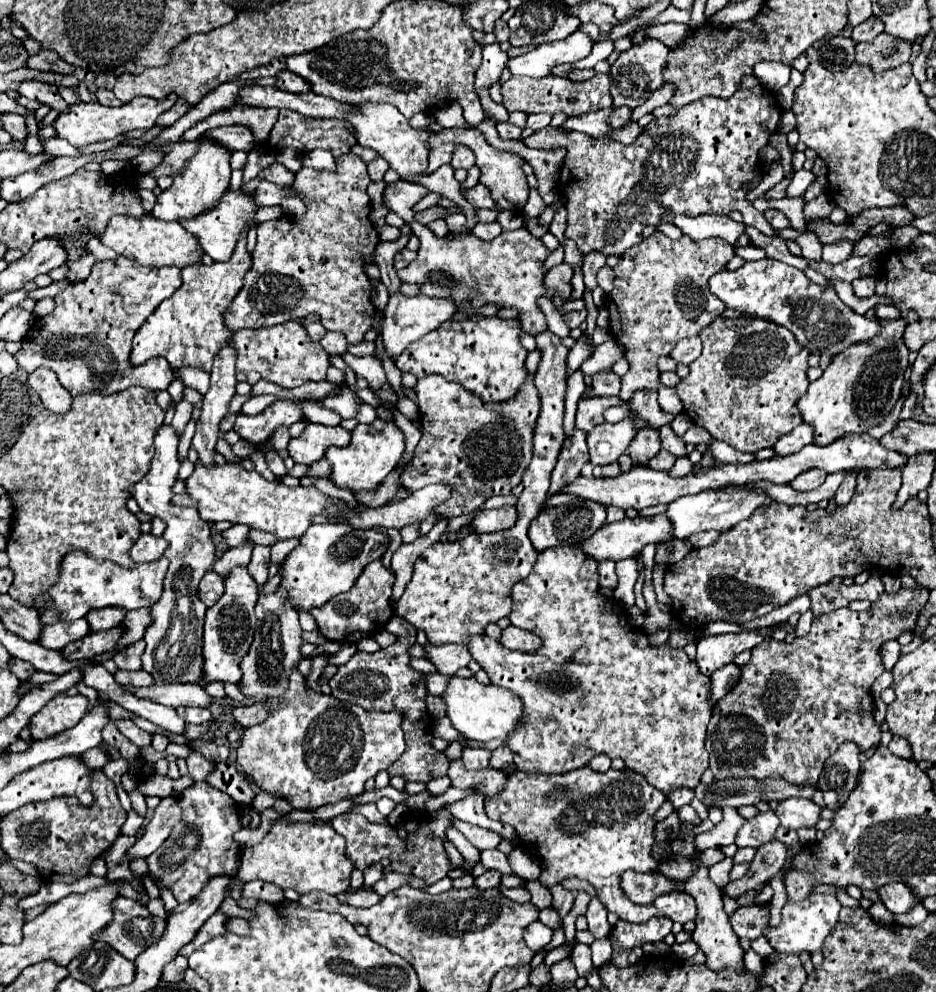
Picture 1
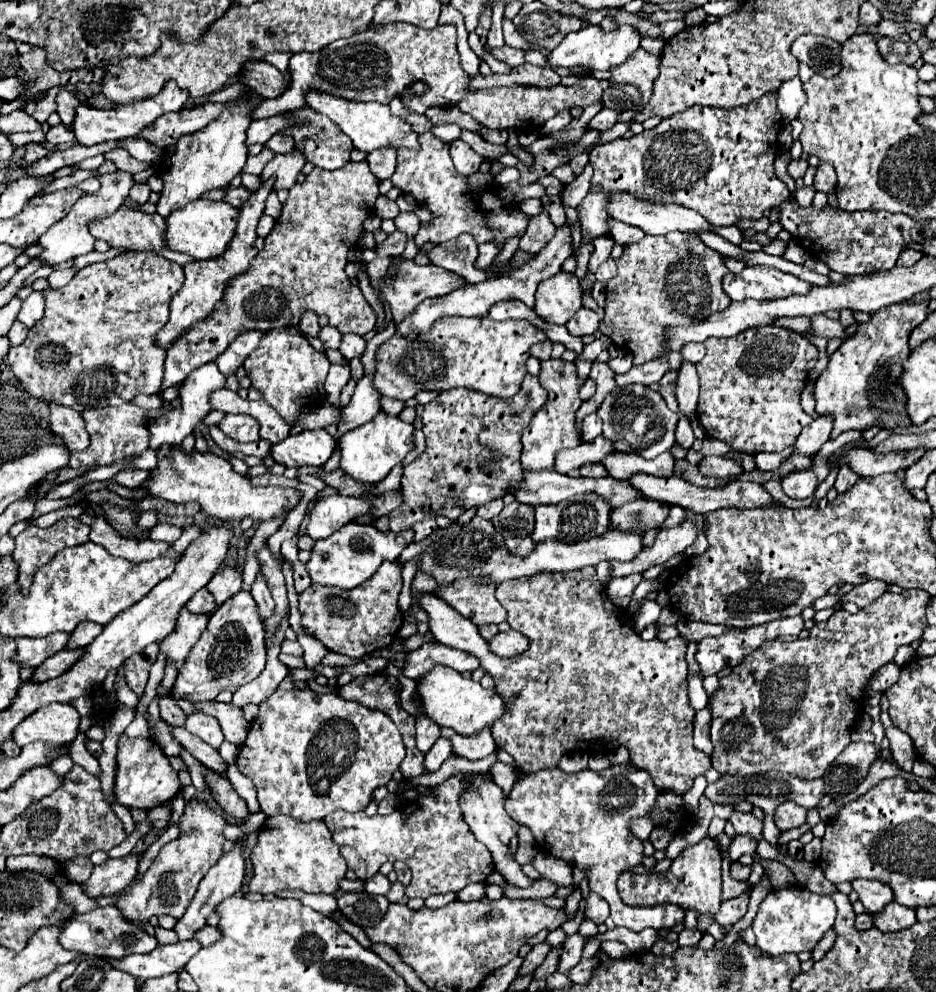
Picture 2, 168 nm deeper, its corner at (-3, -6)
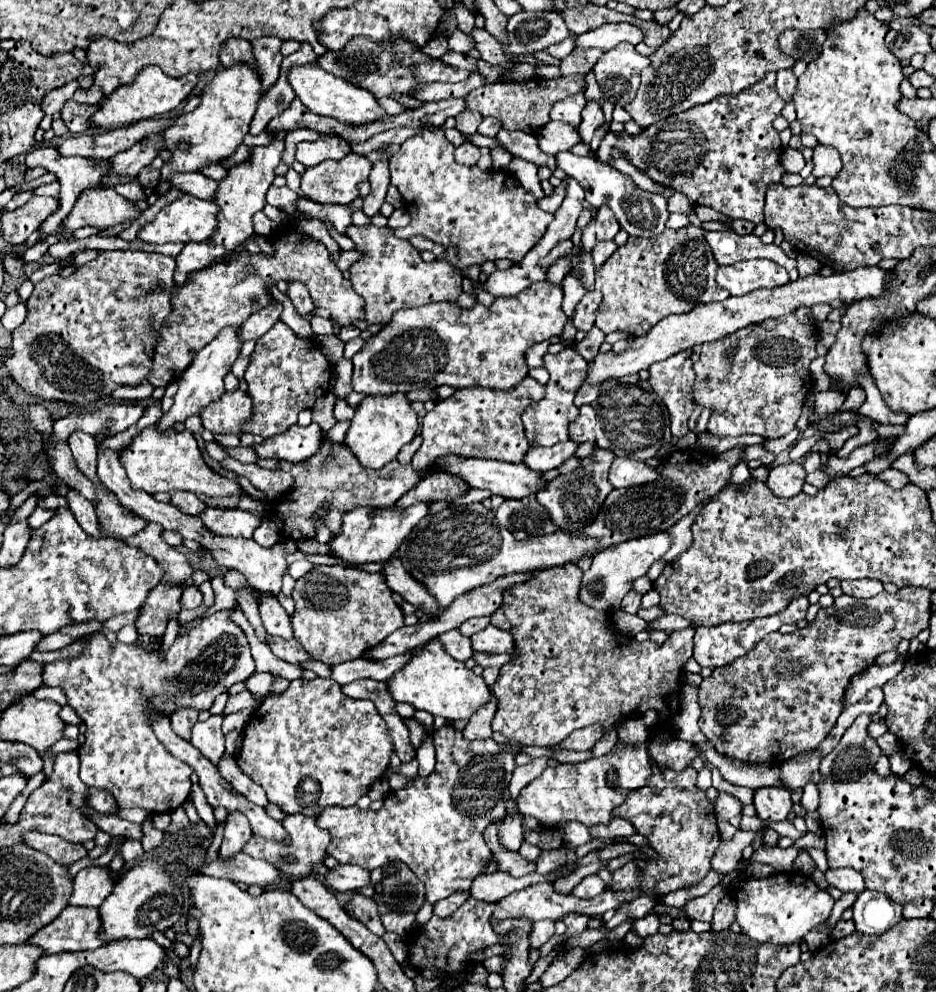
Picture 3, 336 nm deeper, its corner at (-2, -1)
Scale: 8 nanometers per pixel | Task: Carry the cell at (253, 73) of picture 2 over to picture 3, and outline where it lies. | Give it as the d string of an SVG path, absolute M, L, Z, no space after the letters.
M229 39L221 47L221 65L223 67L233 67L237 63L245 63L257 71L257 61L253 59L253 47L245 39Z

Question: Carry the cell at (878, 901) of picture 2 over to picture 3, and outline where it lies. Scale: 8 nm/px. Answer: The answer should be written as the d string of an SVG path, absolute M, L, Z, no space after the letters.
M829 869L825 873L825 877L829 879L829 883L837 889L841 889L843 893L855 893L859 895L865 889L865 879L859 871L853 869Z

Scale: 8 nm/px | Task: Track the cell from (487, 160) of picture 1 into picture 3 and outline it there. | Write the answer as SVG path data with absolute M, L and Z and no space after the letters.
M563 181L563 183L553 191L551 197L537 199L537 205L539 205L543 211L547 211L547 213L555 213L555 211L559 209L559 205L563 203L563 197L565 197L565 183L567 183L567 181Z

